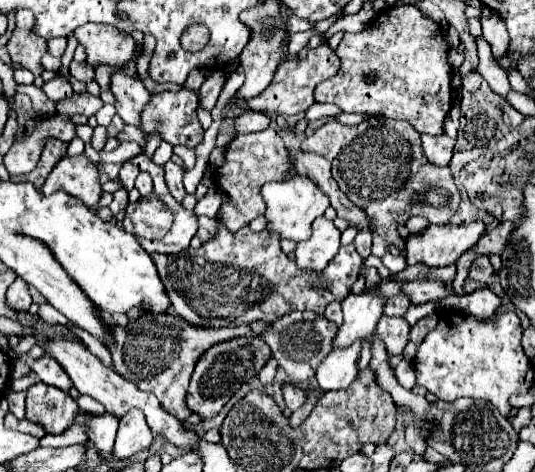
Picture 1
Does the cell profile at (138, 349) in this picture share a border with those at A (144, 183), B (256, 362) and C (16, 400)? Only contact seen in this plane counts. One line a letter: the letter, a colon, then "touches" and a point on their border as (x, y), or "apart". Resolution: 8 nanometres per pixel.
A: apart
B: touches (196, 363)
C: apart

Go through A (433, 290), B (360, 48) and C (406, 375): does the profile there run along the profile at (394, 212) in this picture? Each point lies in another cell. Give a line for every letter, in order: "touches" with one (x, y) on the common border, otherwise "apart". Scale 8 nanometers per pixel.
A: apart
B: touches (405, 121)
C: apart

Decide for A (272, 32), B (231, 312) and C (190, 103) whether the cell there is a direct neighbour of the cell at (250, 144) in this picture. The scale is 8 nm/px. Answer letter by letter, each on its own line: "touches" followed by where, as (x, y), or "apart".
A: apart
B: touches (227, 226)
C: apart

